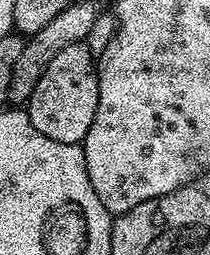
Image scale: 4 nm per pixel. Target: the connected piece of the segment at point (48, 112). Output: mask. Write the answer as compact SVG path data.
M88 42L67 45L47 65L43 77L35 85L27 104L29 120L43 137L60 143L84 144L87 129L95 121L95 109L99 105L99 81L97 59Z

